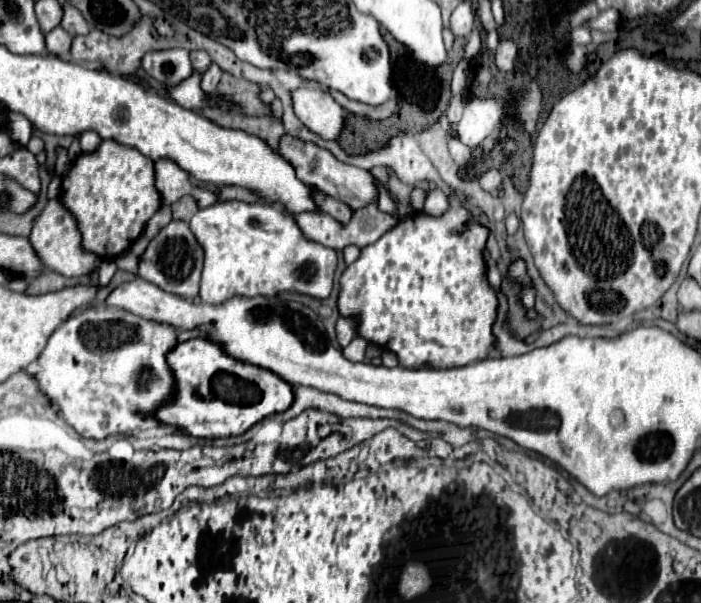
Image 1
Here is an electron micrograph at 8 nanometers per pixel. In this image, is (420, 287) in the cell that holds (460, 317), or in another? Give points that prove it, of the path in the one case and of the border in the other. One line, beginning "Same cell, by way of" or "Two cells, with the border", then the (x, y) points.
Same cell, by way of (441, 302)

